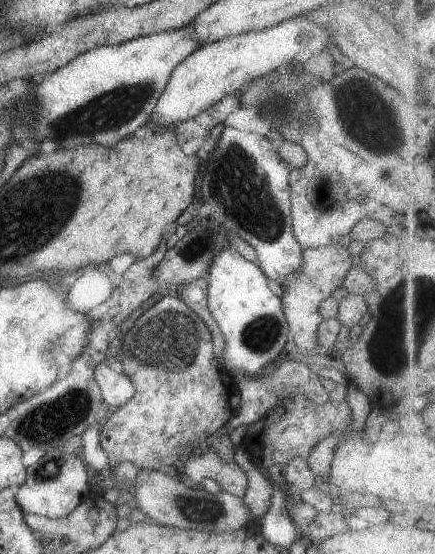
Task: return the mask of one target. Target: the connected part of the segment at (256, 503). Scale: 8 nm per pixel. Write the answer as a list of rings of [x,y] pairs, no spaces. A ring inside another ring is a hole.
[[[238,446],[234,449],[232,461],[244,472],[247,480],[247,490],[242,501],[250,508],[250,514],[254,516],[254,519],[251,520],[258,525],[258,520],[262,518],[270,504],[270,492],[272,492],[270,483],[262,472],[263,470],[258,471],[254,462],[250,461],[244,448]]]

